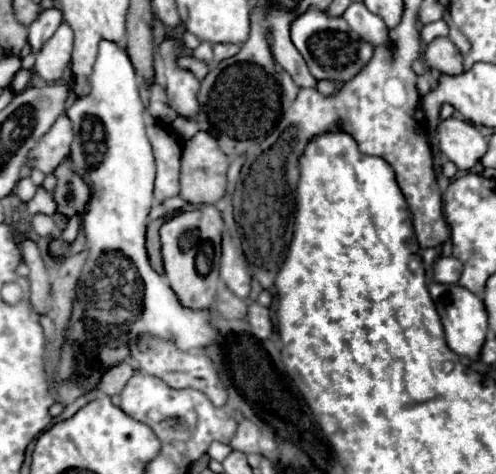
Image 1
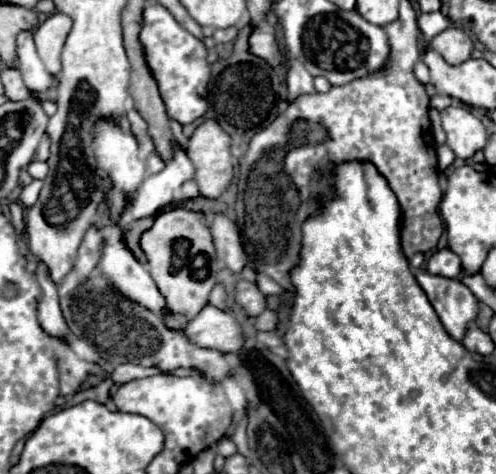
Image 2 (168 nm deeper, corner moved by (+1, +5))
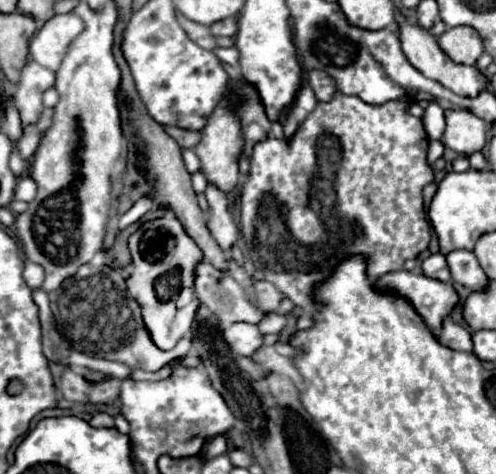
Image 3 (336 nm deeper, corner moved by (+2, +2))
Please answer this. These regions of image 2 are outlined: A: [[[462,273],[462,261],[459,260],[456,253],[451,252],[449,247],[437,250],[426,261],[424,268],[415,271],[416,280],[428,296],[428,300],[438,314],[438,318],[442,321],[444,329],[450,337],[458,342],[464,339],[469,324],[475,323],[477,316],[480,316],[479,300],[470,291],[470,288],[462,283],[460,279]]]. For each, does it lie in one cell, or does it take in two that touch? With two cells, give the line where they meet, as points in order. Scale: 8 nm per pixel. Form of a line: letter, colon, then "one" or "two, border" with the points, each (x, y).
A: two, border (423, 268), (431, 273), (445, 277), (459, 278)

